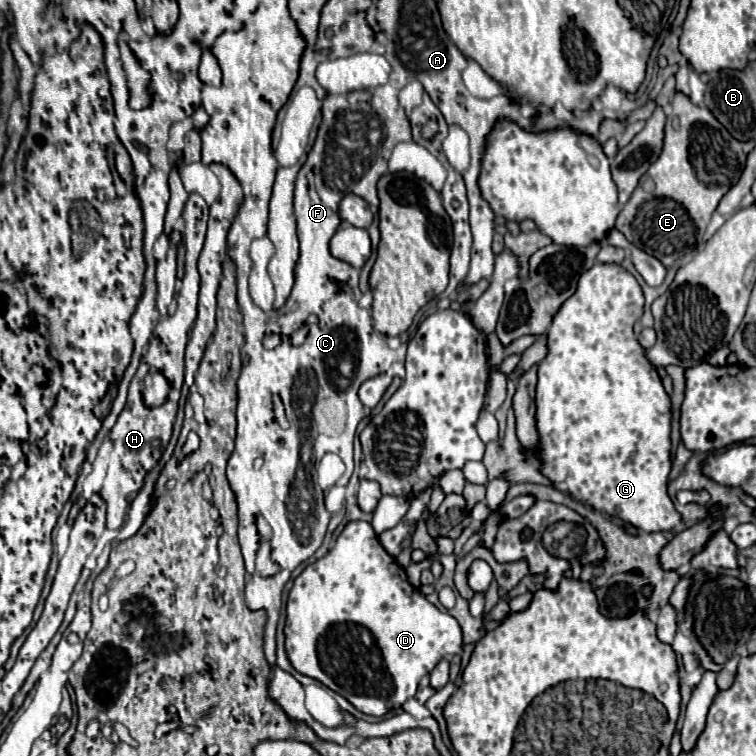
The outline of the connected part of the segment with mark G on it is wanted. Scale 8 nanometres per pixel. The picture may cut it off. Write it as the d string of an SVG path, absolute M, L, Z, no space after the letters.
M597 263L593 265L589 271L585 271L579 279L579 289L577 293L567 299L559 313L553 317L553 325L547 333L547 347L549 347L549 355L539 363L539 381L537 381L537 429L541 435L541 473L545 477L549 477L553 481L553 487L569 493L573 499L583 501L587 505L591 505L595 511L603 511L611 517L617 517L629 525L635 525L641 531L647 533L659 533L659 531L673 531L677 527L683 525L681 521L681 513L673 507L673 501L667 495L667 475L671 469L671 459L669 459L669 433L671 433L671 399L665 393L661 379L655 371L655 367L649 363L649 359L645 357L645 349L637 343L635 333L633 333L633 325L635 321L641 317L643 313L643 291L639 287L639 283L635 281L633 275L629 275L621 265L603 265Z

